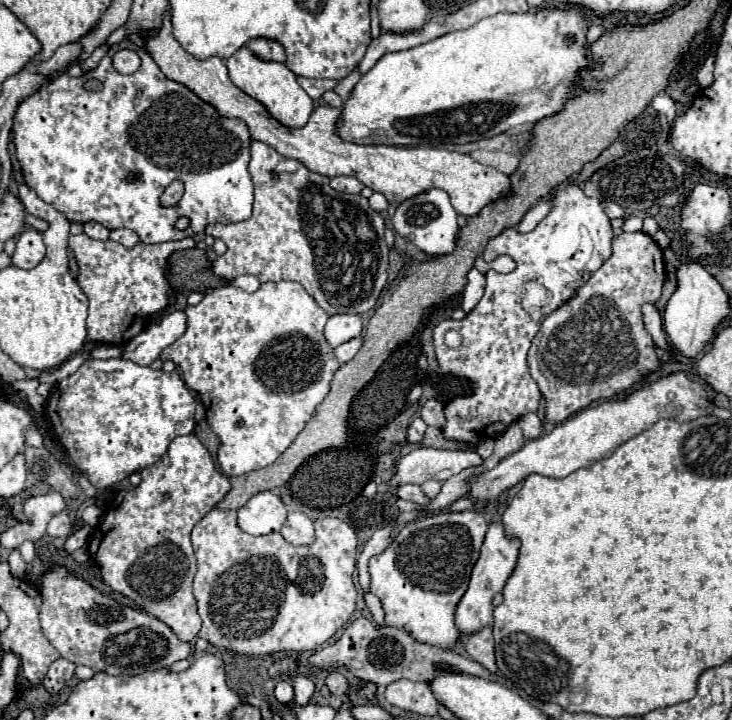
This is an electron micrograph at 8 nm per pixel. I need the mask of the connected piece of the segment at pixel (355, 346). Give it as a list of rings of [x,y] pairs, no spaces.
[[[357,336],[357,338],[353,338],[353,340],[349,340],[349,342],[341,344],[341,346],[337,346],[337,348],[335,348],[337,360],[339,360],[339,362],[349,362],[349,360],[359,352],[361,344],[363,344],[363,336]]]

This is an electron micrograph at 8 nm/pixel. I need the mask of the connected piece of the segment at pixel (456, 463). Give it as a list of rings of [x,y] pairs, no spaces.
[[[415,448],[401,456],[395,474],[389,484],[399,488],[403,484],[423,484],[425,480],[447,480],[459,474],[463,468],[479,466],[483,460],[477,452],[459,450],[435,450],[435,448]]]

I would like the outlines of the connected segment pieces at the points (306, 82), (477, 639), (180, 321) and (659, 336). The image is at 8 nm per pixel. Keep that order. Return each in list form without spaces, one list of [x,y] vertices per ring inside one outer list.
[[[299,76],[297,82],[303,86],[303,90],[313,98],[313,100],[319,100],[323,96],[325,90],[331,90],[337,86],[337,80],[329,80],[329,78],[303,78]]]
[[[483,628],[483,630],[467,636],[467,640],[465,640],[465,650],[467,650],[469,658],[473,658],[475,662],[479,662],[485,670],[489,670],[491,674],[497,672],[491,628]]]
[[[183,310],[165,314],[161,322],[151,324],[139,336],[135,336],[131,342],[125,344],[123,358],[133,360],[141,366],[149,366],[161,354],[163,348],[167,348],[179,336],[183,336],[185,328],[187,328],[187,316]]]
[[[653,304],[643,306],[643,320],[645,320],[645,328],[647,332],[653,336],[655,344],[663,350],[667,350],[667,338],[663,332],[663,324],[661,324],[661,314]]]

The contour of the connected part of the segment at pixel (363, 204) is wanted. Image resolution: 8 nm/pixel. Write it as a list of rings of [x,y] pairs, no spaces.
[[[253,142],[251,144],[251,162],[249,162],[249,172],[251,172],[251,178],[253,178],[253,184],[255,184],[255,202],[253,202],[253,216],[249,220],[243,220],[243,222],[235,222],[235,224],[211,224],[207,226],[205,234],[211,234],[215,238],[221,238],[225,244],[227,244],[227,252],[223,256],[219,256],[217,260],[213,260],[211,264],[211,270],[215,276],[219,278],[237,278],[237,276],[243,276],[243,274],[253,274],[257,276],[261,282],[279,282],[279,280],[293,280],[293,282],[299,282],[303,284],[303,288],[315,298],[315,302],[327,312],[327,314],[363,314],[363,312],[369,312],[375,304],[377,304],[377,298],[387,282],[387,268],[389,268],[389,248],[385,244],[385,220],[379,212],[371,210],[369,206],[369,200],[363,198],[361,194],[345,194],[345,192],[337,192],[331,188],[329,184],[329,178],[327,176],[321,176],[321,174],[315,174],[311,170],[307,170],[299,160],[291,160],[291,158],[285,158],[281,156],[277,150],[273,150],[271,146],[263,144],[263,142]]]

